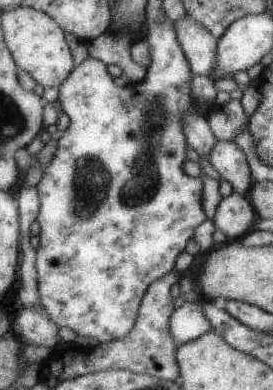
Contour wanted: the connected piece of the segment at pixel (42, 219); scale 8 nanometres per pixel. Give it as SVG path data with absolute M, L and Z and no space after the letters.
M171 20L145 22L140 39L147 42L151 58L149 66L146 68L146 75L142 80L135 83L124 80L121 85L117 85L107 72L106 65L89 57L85 58L79 66L74 66L63 84L57 87L59 90L57 101L61 104L62 112L67 114L70 122L69 126L62 132L61 137L56 140L54 156L47 167L42 170L43 176L36 186L40 205L36 216L37 224L39 224L39 242L35 251L34 265L41 308L47 312L49 320L53 321L58 328L65 326L79 336L95 338L98 344L123 338L133 328L139 303L149 284L174 270L177 255L183 250L191 249L193 230L206 219L201 202L203 182L201 182L200 177L189 177L182 168L183 162L186 161L185 153L188 145L185 136L183 136L183 130L181 130L181 118L185 112L197 110L195 98L191 96L190 89L190 79L193 72L189 70L189 64L179 48Z

